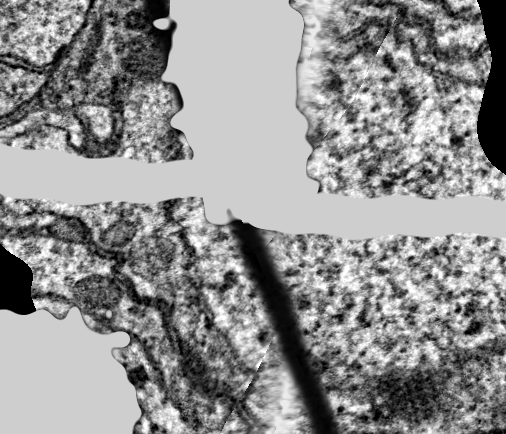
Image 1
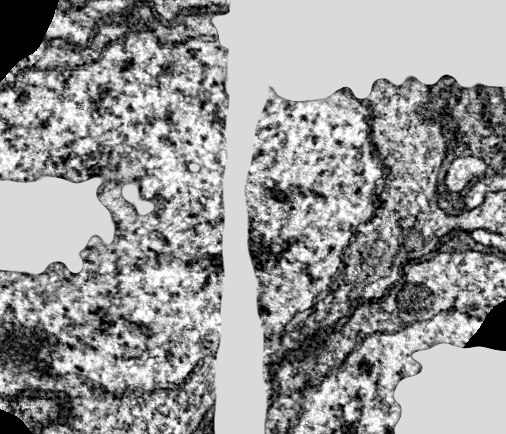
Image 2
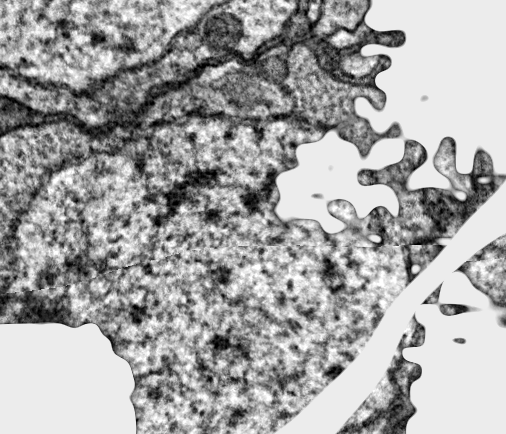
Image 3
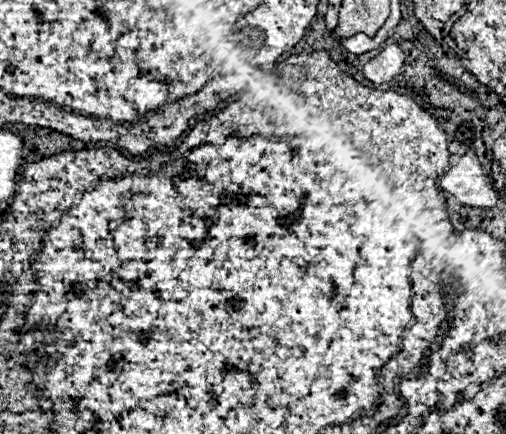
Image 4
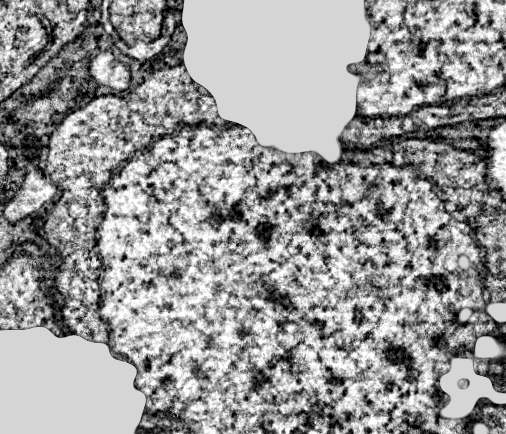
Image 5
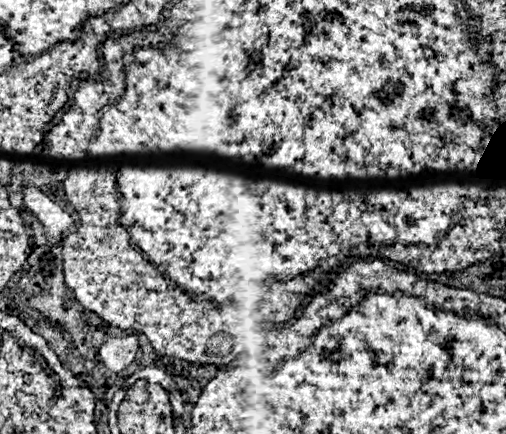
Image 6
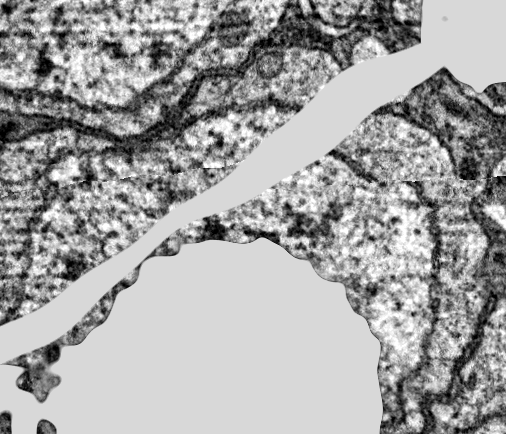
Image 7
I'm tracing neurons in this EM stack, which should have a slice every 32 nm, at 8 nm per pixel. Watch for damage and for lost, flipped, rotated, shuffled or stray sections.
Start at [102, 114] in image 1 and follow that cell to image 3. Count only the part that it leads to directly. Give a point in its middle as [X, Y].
[359, 65]

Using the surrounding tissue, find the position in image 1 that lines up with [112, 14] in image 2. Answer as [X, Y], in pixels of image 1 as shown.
[416, 13]

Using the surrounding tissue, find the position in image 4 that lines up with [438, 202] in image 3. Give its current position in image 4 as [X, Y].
[459, 209]

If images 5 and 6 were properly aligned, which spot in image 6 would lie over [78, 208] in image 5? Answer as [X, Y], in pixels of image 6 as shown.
[98, 205]

